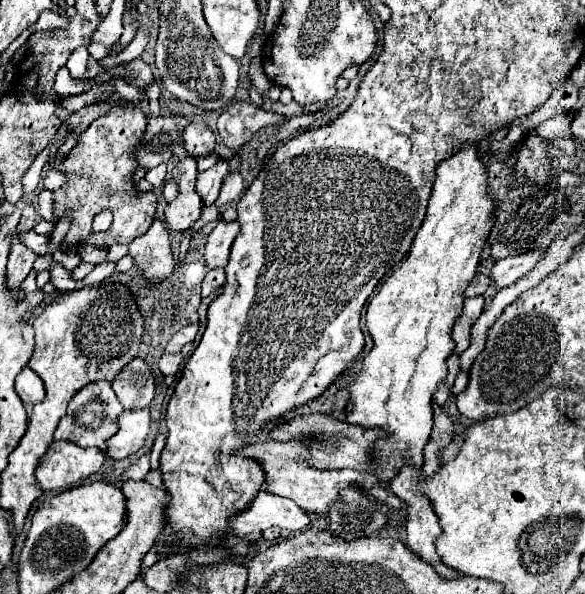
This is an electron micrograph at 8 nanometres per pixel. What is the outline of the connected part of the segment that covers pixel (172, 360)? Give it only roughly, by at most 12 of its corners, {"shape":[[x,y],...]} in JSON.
{"shape":[[164,354],[158,366],[164,376],[178,374],[184,354]]}

